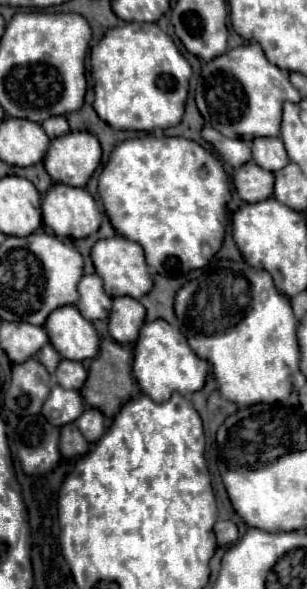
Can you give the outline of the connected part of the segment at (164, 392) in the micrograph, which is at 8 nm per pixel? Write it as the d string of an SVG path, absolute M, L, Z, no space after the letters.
M156 319L152 323L144 323L140 337L136 341L134 349L134 377L140 385L140 389L154 401L168 399L172 393L190 395L198 389L202 389L208 373L208 363L204 359L198 359L190 345L186 343L186 337L174 329L170 323Z

